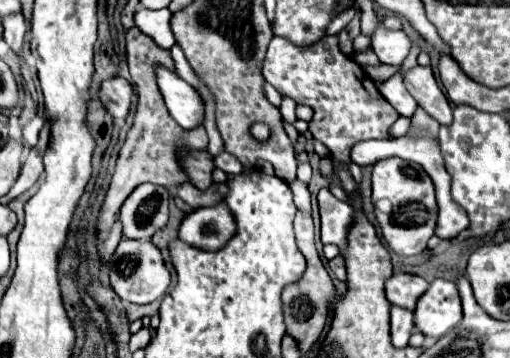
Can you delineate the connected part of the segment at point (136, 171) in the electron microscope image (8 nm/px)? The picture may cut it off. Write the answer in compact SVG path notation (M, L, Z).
M137 26L129 28L125 32L127 40L127 58L129 58L129 70L131 70L131 82L135 86L135 92L139 96L137 112L135 112L135 122L129 130L129 136L119 152L117 168L111 180L111 186L105 196L105 204L101 208L101 216L97 222L97 232L99 232L99 252L101 258L107 262L111 254L115 252L119 240L123 238L121 230L121 220L119 220L119 210L123 202L129 198L129 194L143 182L159 184L159 186L181 186L185 182L191 182L185 168L181 166L181 150L207 150L207 134L203 130L187 132L175 124L171 114L167 112L167 106L163 102L163 96L157 86L157 66L163 66L171 72L175 72L175 62L171 58L171 52L165 48L159 48L151 36L145 36Z

